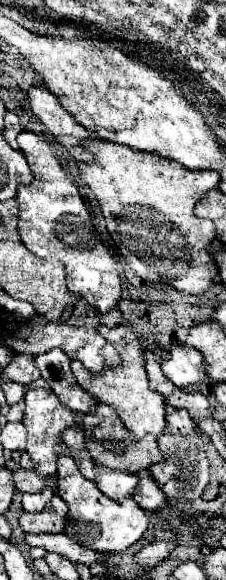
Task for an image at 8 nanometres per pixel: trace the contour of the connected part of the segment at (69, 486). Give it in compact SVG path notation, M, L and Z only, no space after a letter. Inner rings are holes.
M60 455L58 457L58 495L68 505L68 519L66 519L66 535L72 537L82 547L100 551L100 553L122 553L138 539L142 539L144 531L148 529L148 515L142 511L134 499L112 501L106 497L92 481L88 481L76 467L72 457Z

